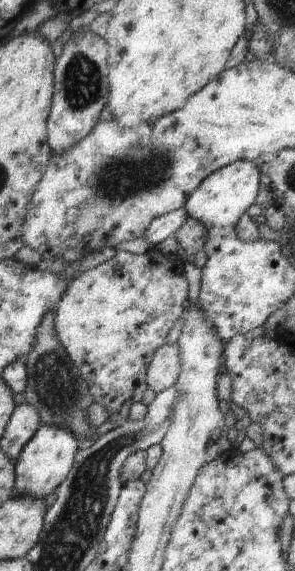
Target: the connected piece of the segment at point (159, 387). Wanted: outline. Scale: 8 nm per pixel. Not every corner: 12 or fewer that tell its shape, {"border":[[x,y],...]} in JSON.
{"border":[[166,343],[151,358],[149,389],[175,385],[181,370],[179,346]]}

